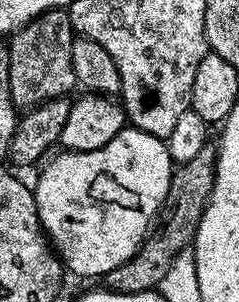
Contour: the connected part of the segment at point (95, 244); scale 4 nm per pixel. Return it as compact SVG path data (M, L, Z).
M129 125L123 127L120 133L116 133L116 137L112 137L112 141L108 141L108 145L104 145L100 149L92 149L91 151L67 151L62 149L59 152L59 155L39 173L38 184L33 184L32 187L36 209L42 222L42 229L46 232L49 242L52 244L58 258L62 260L63 268L69 274L71 271L72 274L83 275L86 279L94 279L97 275L98 278L104 277L112 269L124 265L124 261L128 261L142 248L142 242L145 241L158 212L162 209L162 202L166 199L170 178L174 175L175 164L172 162L166 148L165 139L157 139L156 137L152 137L152 133L144 133L140 129Z

